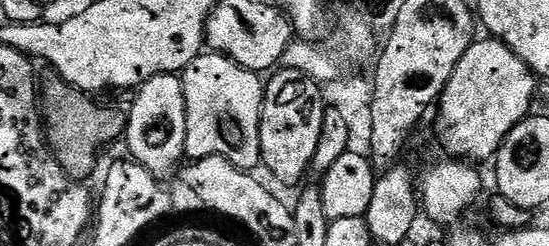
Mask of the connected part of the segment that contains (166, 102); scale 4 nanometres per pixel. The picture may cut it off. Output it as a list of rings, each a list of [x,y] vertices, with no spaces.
[[[178,74],[152,76],[152,80],[137,87],[134,96],[124,135],[124,143],[130,149],[129,157],[140,163],[153,178],[167,180],[173,174],[175,177],[186,153],[186,97],[181,77]]]

